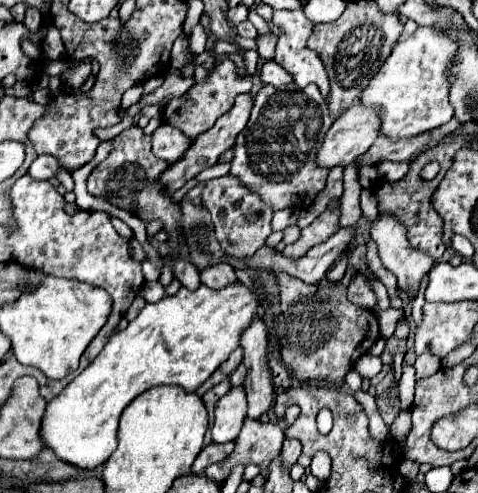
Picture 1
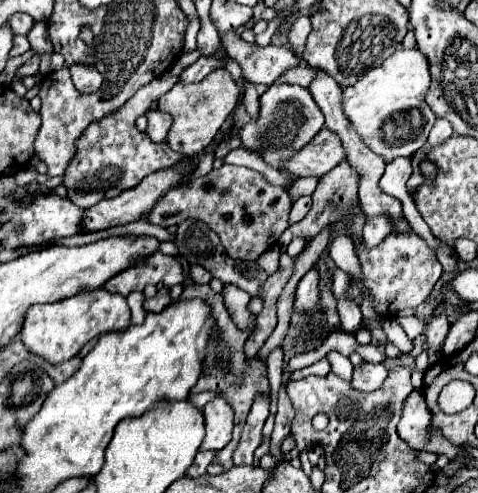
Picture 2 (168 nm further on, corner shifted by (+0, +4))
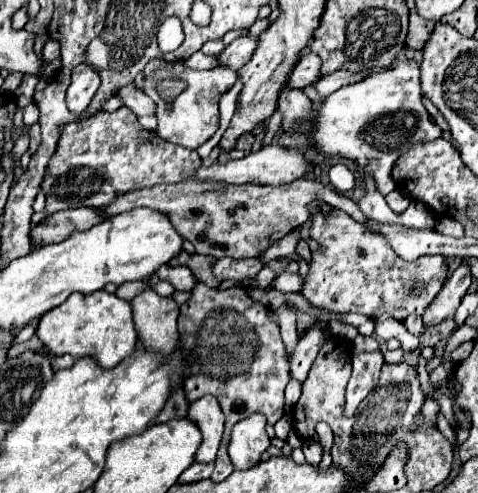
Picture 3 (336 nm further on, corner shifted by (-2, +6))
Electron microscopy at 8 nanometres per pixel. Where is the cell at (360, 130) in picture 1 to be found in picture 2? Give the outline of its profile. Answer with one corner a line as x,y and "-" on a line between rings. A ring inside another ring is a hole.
326,127
308,143
302,151
292,155
284,167
292,171
296,177
322,177
332,167
336,167
344,159
344,147
340,147
340,139
332,135

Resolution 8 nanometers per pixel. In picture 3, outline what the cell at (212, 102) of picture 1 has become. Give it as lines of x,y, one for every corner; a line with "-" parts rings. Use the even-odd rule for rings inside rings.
176,61
172,65
156,69
150,77
144,79
142,91
156,103
156,119
158,119
158,129
156,133
174,145
186,147
186,149
198,149
202,143
206,143
218,129
220,121
220,111
218,111
218,101
222,93
226,93
232,85
236,83
236,71
226,69
226,67
216,67
210,71
196,71
196,69
186,69
184,61
-
160,79
184,79
188,83
188,89
168,107
160,95
156,93
156,83

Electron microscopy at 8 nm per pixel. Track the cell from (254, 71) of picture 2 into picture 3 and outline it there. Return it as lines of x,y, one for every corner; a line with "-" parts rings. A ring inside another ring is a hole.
308,53
308,55
302,55
298,65
294,67
294,71
290,73
290,79
288,79
288,85
294,87
294,89
306,89
308,85
314,85
314,81
318,81
318,77
322,75
320,73
320,57
314,55
314,53

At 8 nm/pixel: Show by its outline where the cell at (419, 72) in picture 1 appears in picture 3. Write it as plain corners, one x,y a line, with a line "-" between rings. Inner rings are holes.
396,61
394,69
366,77
360,83
346,85
328,95
316,115
310,117
310,145
326,159
348,159
378,185
386,197
396,189
392,181
394,161
404,155
414,143
434,141
442,137
442,129
432,123
422,105
420,65
416,61

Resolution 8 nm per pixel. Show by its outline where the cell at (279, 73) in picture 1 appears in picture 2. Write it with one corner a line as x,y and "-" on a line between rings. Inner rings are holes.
300,65
300,67
294,67
292,71
286,71
286,73
280,77
280,81
284,81
284,83
296,83
296,85
308,87
310,81
312,81
312,77
314,77
314,71
312,71
310,67

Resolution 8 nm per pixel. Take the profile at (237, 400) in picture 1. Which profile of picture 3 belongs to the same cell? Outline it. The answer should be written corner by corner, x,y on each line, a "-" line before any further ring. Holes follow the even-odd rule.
206,395
188,405
188,419
198,425
202,433
202,445
196,453
196,461
210,463
216,459
216,451
220,447
220,437
224,431
224,413
216,401
216,397

